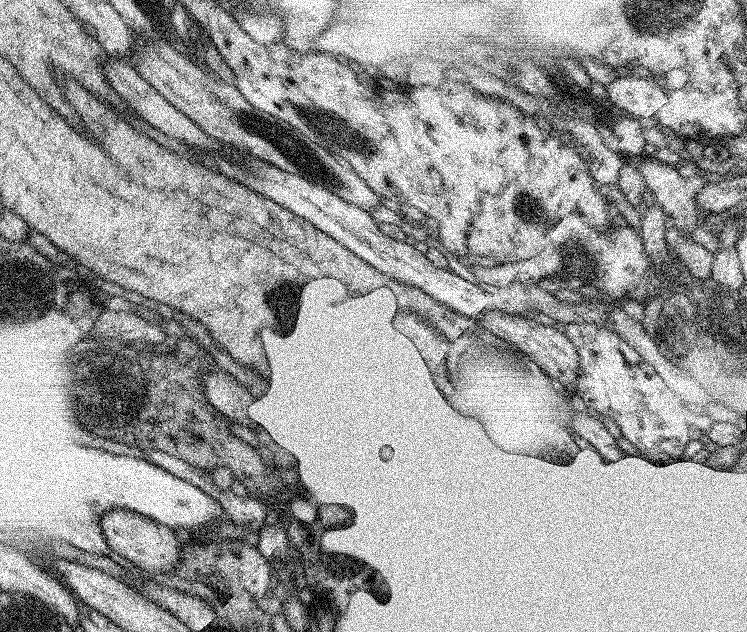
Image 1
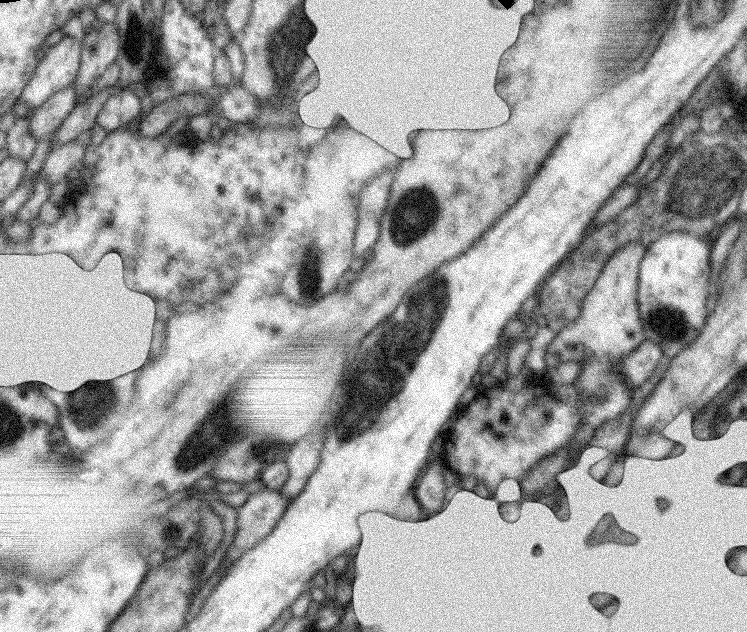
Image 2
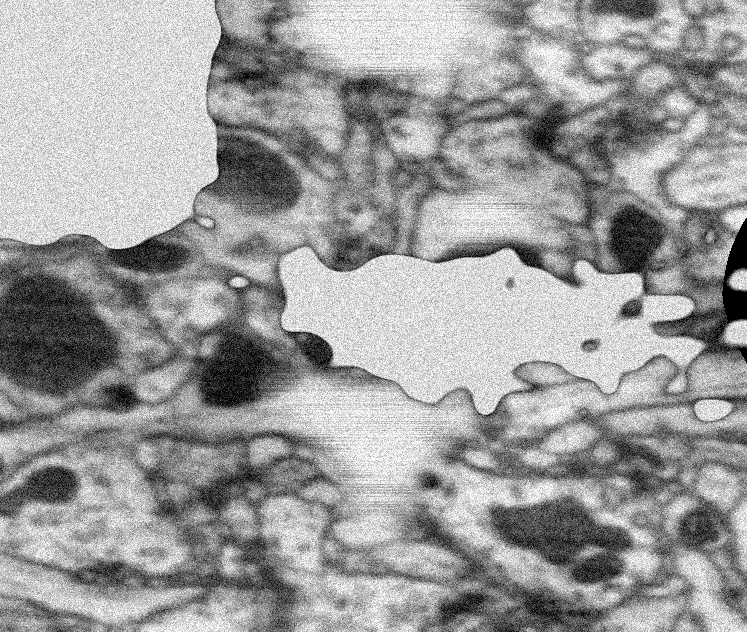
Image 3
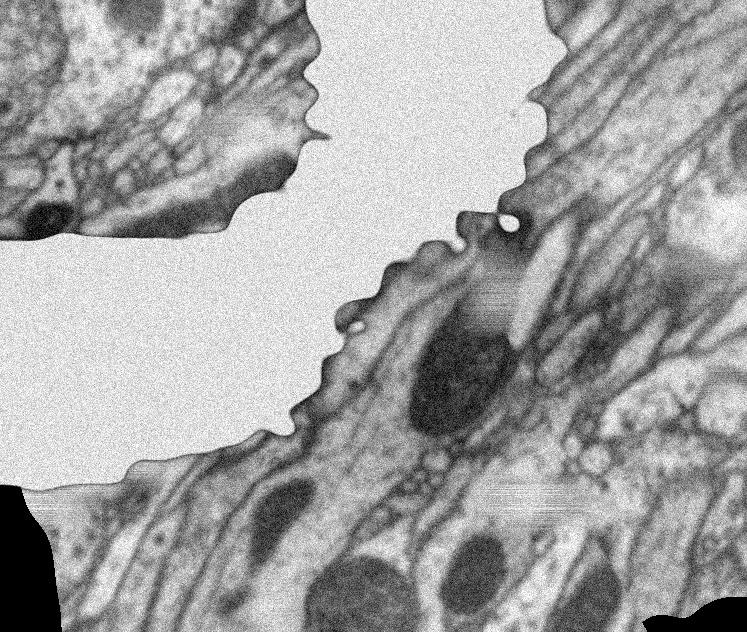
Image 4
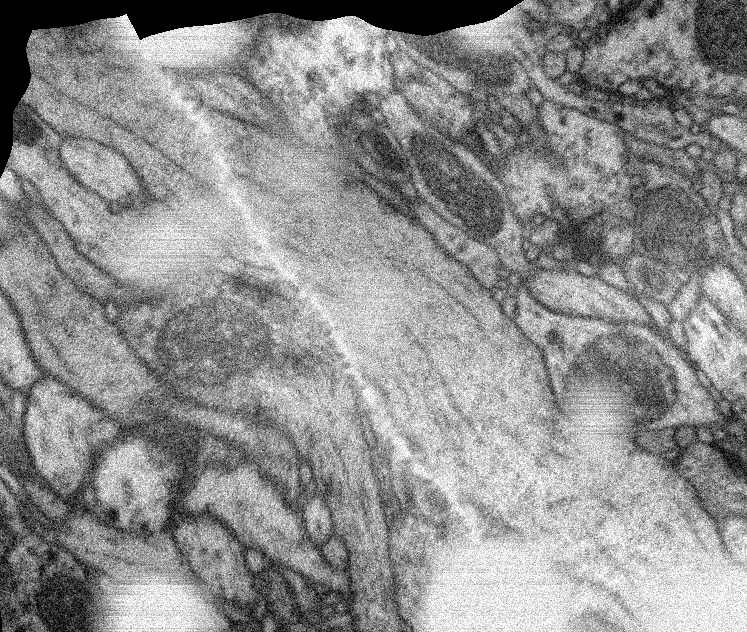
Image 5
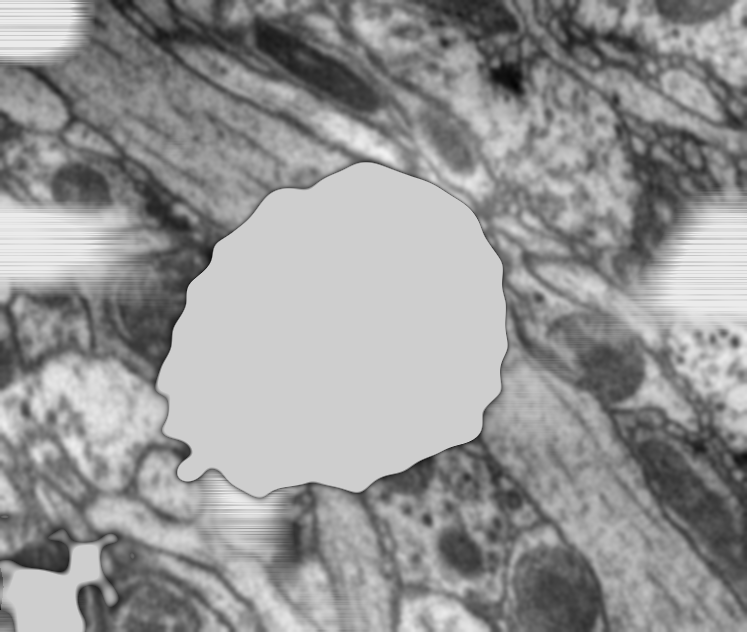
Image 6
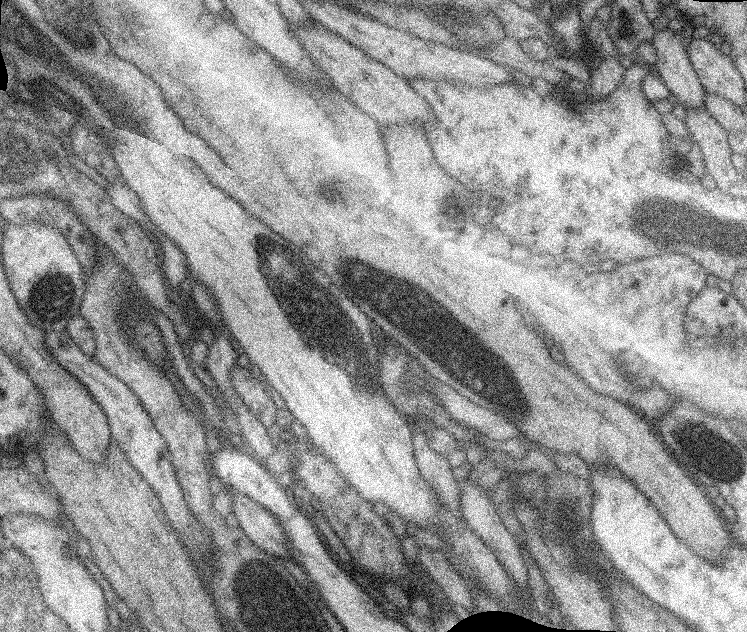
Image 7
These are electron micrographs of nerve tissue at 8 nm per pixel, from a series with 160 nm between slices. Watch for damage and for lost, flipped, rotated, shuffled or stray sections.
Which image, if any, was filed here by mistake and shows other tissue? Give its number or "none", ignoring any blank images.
3

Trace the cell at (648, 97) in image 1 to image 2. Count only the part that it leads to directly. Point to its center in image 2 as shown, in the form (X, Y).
(60, 67)

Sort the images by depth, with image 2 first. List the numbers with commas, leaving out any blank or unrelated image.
2, 7, 4, 1, 6, 5

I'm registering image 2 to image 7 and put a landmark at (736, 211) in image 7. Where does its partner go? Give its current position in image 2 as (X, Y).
(17, 245)

